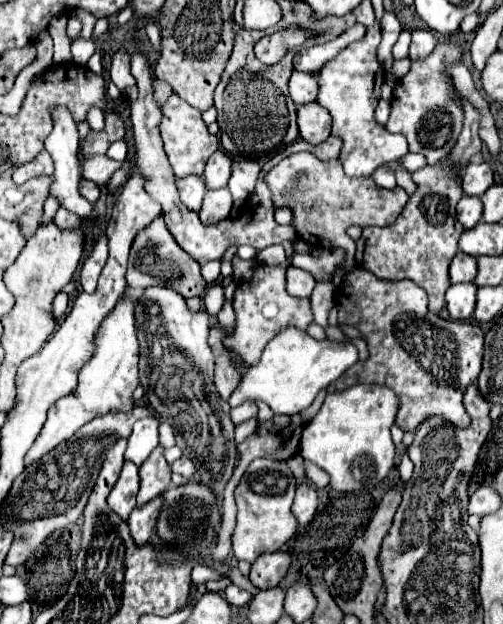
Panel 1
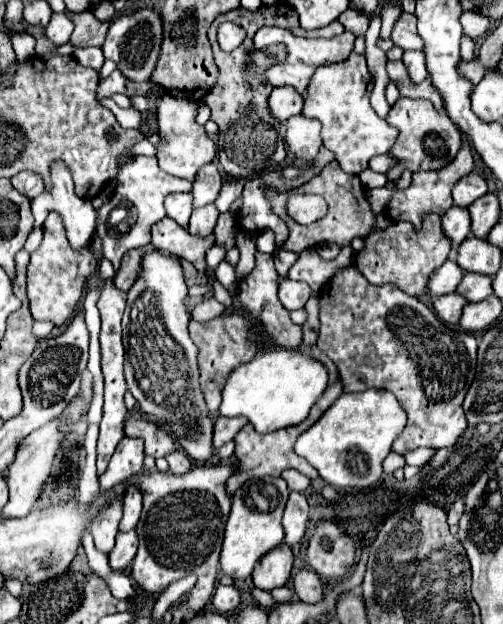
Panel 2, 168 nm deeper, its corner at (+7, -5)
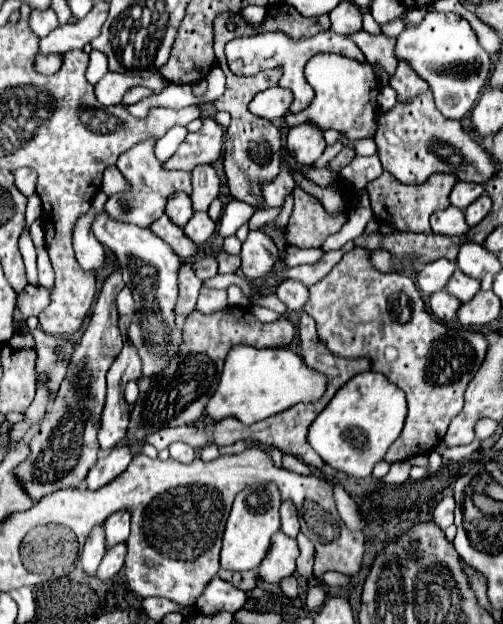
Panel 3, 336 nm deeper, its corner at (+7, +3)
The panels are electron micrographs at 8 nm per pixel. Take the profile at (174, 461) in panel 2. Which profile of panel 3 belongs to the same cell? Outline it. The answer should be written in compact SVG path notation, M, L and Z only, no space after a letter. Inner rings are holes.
M175 442L169 446L171 450L171 458L179 460L179 462L191 462L195 458L195 450L183 442Z

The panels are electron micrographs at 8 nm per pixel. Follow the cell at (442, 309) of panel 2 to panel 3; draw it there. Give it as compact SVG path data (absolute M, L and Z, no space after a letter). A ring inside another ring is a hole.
M441 290L441 292L435 292L429 300L429 308L431 308L431 314L441 320L441 322L449 322L455 318L457 314L457 308L461 306L461 302L457 298L453 298L447 290Z

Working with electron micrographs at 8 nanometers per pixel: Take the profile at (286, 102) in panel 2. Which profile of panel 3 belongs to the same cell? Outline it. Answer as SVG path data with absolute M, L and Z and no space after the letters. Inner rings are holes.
M273 86L269 90L263 90L259 92L251 104L249 104L249 110L259 116L259 118L265 118L269 122L281 118L283 114L287 114L287 108L293 100L293 94L289 90L283 90L279 86Z

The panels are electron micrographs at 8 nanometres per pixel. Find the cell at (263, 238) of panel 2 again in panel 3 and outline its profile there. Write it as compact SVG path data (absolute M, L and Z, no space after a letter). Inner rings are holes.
M288 195L285 199L285 202L286 205L283 207L283 210L274 220L279 228L284 228L288 224L288 220L293 209L293 196Z

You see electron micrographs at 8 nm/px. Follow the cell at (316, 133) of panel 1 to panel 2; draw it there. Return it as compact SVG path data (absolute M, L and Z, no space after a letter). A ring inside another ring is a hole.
M293 116L285 122L285 142L293 156L303 160L313 160L321 148L321 124L313 118L305 116Z

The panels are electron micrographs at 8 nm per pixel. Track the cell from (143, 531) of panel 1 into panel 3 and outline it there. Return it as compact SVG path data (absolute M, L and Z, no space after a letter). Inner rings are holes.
M117 544L117 546L109 548L107 554L105 554L103 560L101 560L99 570L97 570L97 580L107 582L107 580L111 580L113 576L117 576L117 572L119 572L121 566L123 566L125 554L127 554L127 546L125 546L125 544Z

